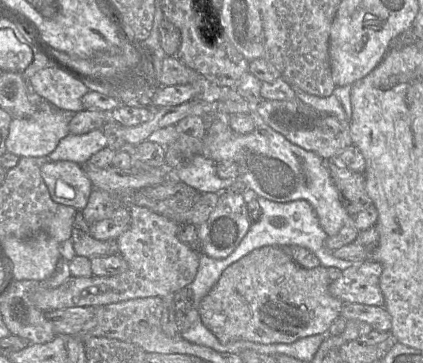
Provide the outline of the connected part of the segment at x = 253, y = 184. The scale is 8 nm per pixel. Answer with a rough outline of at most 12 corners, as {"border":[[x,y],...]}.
{"border":[[207,119],[198,154],[258,197],[306,200],[328,236],[350,218],[326,161],[265,123]]}

